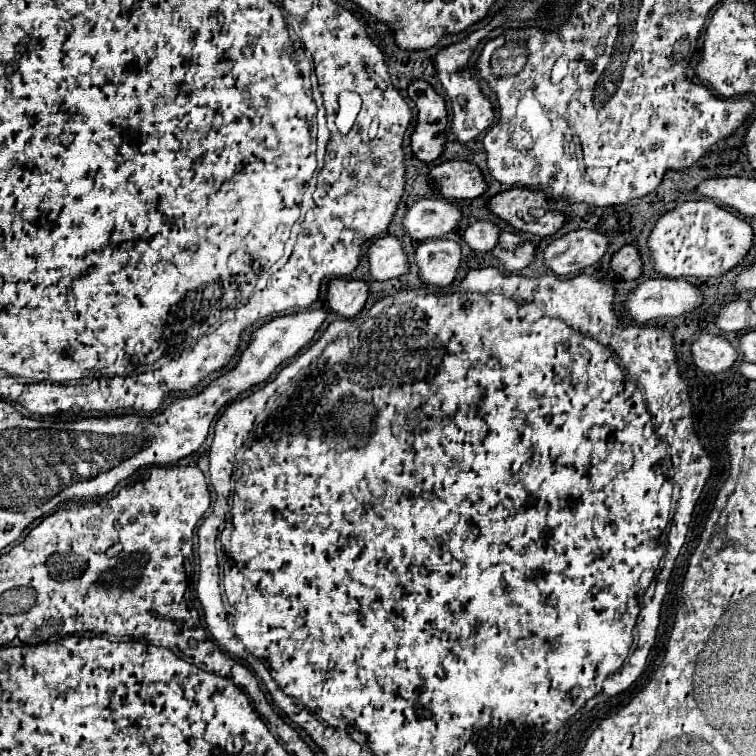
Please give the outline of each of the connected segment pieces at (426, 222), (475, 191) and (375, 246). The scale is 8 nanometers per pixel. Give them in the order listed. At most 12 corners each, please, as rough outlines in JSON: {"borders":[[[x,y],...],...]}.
{"borders":[[[420,199],[404,229],[414,241],[456,231],[462,211],[446,199]],[[468,161],[434,167],[430,181],[446,199],[476,199],[488,189]],[[390,235],[370,243],[376,281],[410,271],[402,241]]]}

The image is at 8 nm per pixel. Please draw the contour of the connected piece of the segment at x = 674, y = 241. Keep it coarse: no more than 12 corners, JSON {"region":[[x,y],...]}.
{"region":[[686,201],[648,237],[666,277],[720,277],[752,247],[750,223]]}

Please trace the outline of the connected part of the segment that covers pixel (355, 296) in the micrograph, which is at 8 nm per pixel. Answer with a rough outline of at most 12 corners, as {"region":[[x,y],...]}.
{"region":[[332,279],[328,307],[356,317],[368,299],[368,283]]}

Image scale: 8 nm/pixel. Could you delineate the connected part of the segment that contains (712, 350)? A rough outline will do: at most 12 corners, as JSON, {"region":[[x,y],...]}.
{"region":[[700,333],[692,359],[716,375],[738,361],[738,351],[720,335]]}

